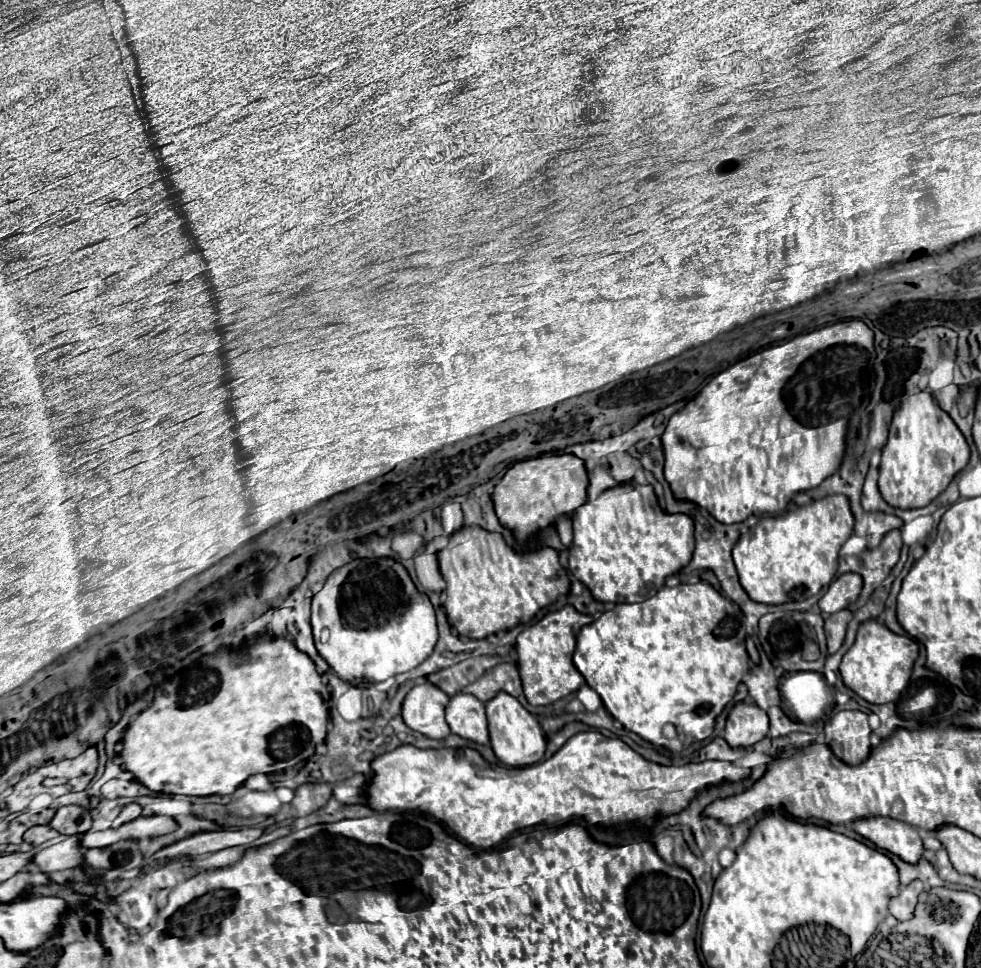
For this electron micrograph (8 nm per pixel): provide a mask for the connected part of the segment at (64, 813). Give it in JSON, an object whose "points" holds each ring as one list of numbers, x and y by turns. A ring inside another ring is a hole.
{"points":[[66,805,56,811,56,815,50,821,50,827,62,835,86,833,92,827,92,817,86,809,82,809,78,805]]}

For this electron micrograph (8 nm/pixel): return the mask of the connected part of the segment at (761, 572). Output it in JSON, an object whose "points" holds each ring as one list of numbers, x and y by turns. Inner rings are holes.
{"points":[[828,495,782,515,762,517,752,529,740,535,732,549,742,587,754,601,768,605,802,601,816,595,834,579,838,551,852,535,852,529,854,515,844,495]]}

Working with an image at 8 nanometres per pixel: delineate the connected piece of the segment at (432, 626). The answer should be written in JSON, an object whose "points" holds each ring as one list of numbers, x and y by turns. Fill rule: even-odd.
{"points":[[378,557,378,559,352,559,346,565,334,569,326,579,324,587,312,597,312,633,318,653,326,659,326,663,334,669,334,673,344,681,358,683,378,683,394,677,398,673,406,673,418,667,434,649,438,641,436,615,434,607,426,593,420,593,412,583,406,567,394,557],[322,629,330,631,328,641,320,641]]}

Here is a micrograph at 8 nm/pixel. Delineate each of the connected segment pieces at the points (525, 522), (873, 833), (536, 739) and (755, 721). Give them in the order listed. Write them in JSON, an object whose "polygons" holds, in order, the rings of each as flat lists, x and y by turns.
{"polygons":[[[544,455,514,463,494,487,492,501,500,523,526,537,538,529,552,525,560,515,572,513,584,505,586,489,588,475,582,459,576,455]],[[892,817,856,819,852,823,852,829,862,837,870,839,874,845,890,853,896,853,908,863,916,863,920,857,928,857,922,839,918,835,918,829,904,821]],[[498,693,486,703,486,717,488,717,488,733,490,733,490,747,494,755,508,767,526,767,534,765,544,757,546,749,546,735,542,733,534,715,530,715,516,697,508,693]],[[738,701,726,719,724,739,730,747,750,747,766,737,768,715,750,701]]]}

